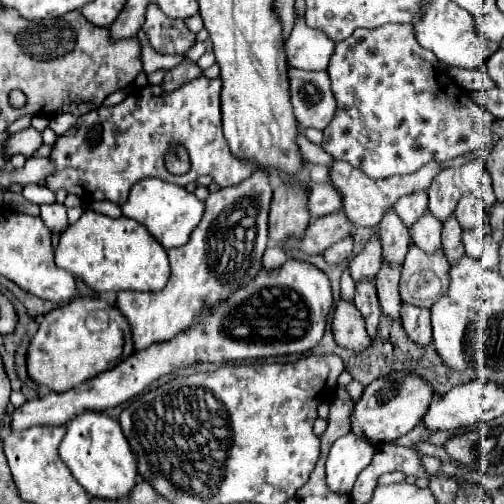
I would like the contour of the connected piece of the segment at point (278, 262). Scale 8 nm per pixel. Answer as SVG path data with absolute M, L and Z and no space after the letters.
M268 246L266 252L264 252L264 256L262 256L262 266L266 270L272 270L276 266L282 266L286 262L286 258L288 258L286 252L282 252L278 246Z

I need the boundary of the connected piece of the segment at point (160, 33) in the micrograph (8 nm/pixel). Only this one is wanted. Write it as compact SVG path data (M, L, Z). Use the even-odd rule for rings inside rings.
M152 2L146 8L144 32L150 38L150 44L160 54L184 54L194 46L194 34L186 28L184 20L172 20Z

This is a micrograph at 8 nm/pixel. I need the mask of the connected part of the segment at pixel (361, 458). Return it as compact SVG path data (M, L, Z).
M348 432L338 438L326 460L326 482L332 492L350 494L358 474L370 464L374 456L372 442L364 442L362 436Z

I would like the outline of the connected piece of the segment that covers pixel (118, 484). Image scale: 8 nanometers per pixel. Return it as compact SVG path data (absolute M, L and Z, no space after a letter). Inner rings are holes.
M86 410L76 414L66 424L64 440L60 442L60 458L66 462L66 466L72 470L74 478L84 486L84 490L98 498L110 498L118 500L128 496L132 492L132 486L136 482L136 458L130 452L128 440L124 438L120 424L106 416L104 412Z

